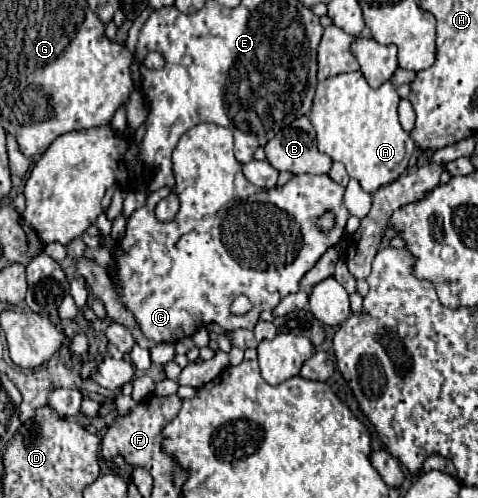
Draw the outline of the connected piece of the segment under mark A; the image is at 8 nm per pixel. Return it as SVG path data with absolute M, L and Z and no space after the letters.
M359 71L341 73L317 85L309 119L317 131L319 151L343 163L349 177L357 179L367 193L401 177L415 149L409 133L399 123L397 105L399 95L391 81L373 89Z

